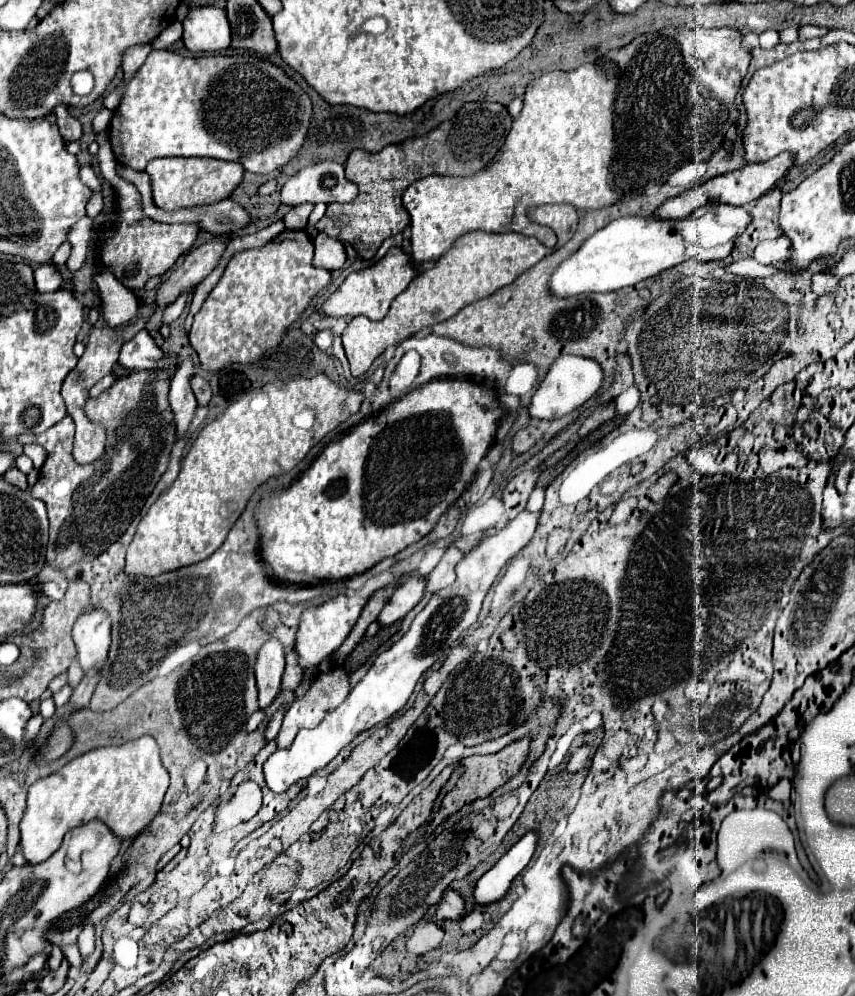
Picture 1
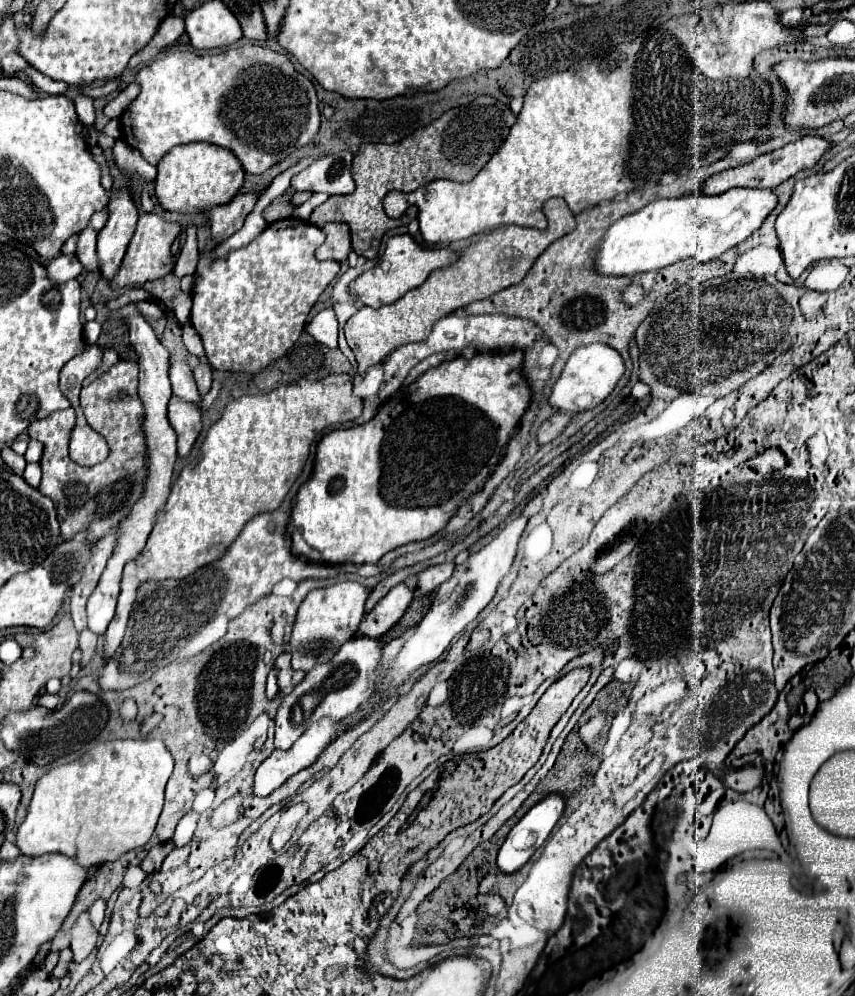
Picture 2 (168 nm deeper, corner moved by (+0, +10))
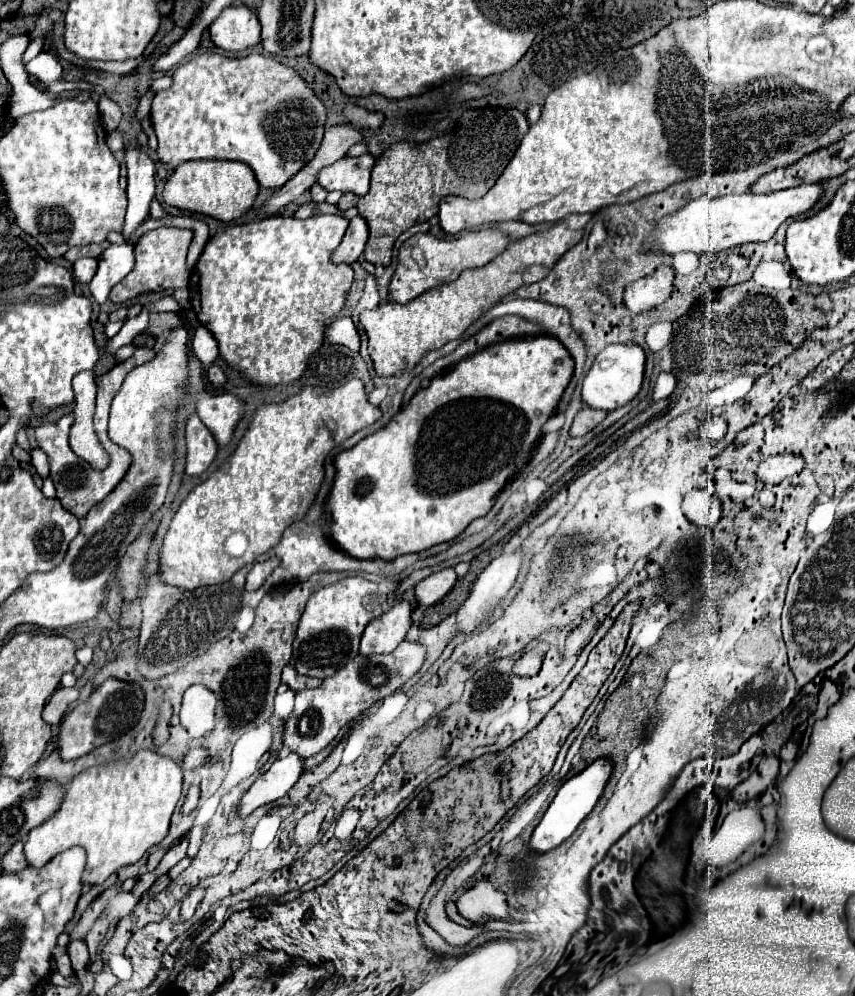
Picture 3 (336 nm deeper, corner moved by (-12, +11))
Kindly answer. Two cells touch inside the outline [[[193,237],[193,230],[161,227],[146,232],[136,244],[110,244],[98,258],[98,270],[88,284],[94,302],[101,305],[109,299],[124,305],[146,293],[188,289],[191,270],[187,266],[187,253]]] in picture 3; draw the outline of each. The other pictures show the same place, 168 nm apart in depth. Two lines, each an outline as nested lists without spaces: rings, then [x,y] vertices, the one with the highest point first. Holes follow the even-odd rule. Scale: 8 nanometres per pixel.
[[[161,227],[146,232],[134,244],[136,262],[133,270],[121,279],[121,282],[113,286],[109,300],[115,304],[124,305],[128,300],[133,300],[146,293],[188,289],[191,270],[187,266],[187,253],[193,237],[193,230],[178,227]]]
[[[110,244],[98,259],[98,270],[88,287],[94,302],[101,305],[109,299],[113,286],[133,270],[136,262],[134,244]]]

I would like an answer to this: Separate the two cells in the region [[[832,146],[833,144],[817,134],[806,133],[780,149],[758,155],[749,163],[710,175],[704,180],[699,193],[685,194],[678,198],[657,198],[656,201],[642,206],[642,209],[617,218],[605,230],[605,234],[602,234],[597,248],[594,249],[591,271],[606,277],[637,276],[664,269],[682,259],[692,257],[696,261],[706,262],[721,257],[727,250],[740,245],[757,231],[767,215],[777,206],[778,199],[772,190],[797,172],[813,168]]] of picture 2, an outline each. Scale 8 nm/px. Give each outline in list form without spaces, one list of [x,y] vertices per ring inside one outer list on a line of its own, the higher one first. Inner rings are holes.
[[[806,133],[800,139],[795,139],[792,143],[780,147],[774,151],[758,155],[757,158],[750,160],[749,163],[738,165],[730,169],[725,169],[710,175],[704,180],[700,187],[700,194],[714,195],[724,193],[733,188],[753,188],[753,189],[775,189],[780,183],[783,183],[797,172],[813,168],[821,156],[826,153],[833,144],[827,142],[815,133]]]
[[[733,188],[714,195],[696,192],[678,198],[657,198],[611,223],[594,249],[591,271],[606,277],[637,276],[691,257],[699,262],[717,259],[757,231],[777,202],[774,191],[757,188]]]

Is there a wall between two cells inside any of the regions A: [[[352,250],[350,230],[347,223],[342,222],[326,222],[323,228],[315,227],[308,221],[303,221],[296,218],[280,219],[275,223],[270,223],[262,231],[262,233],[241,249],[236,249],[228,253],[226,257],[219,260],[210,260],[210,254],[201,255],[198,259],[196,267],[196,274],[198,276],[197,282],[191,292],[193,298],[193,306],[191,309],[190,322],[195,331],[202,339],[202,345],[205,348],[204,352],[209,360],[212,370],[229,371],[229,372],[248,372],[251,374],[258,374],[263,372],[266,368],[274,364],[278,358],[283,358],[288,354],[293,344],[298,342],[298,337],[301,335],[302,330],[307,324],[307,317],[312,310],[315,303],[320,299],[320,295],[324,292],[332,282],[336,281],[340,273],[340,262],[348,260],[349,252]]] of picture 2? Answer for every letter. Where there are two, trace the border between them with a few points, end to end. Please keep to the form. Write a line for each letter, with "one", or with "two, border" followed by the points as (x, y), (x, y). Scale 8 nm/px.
A: two, border (322, 228), (324, 240), (314, 255), (321, 260), (331, 259), (339, 262)

